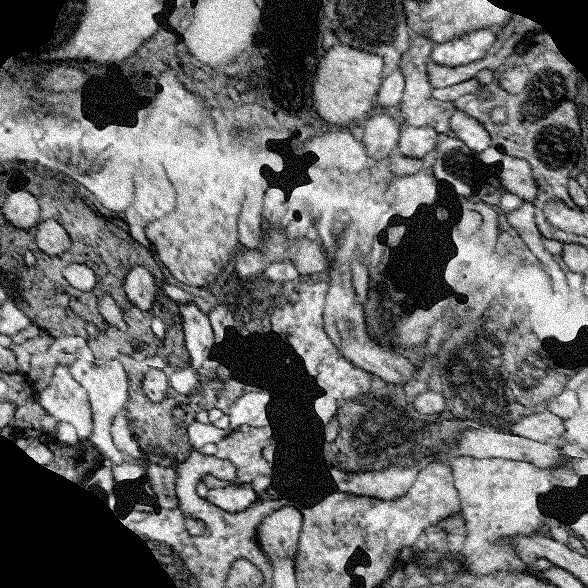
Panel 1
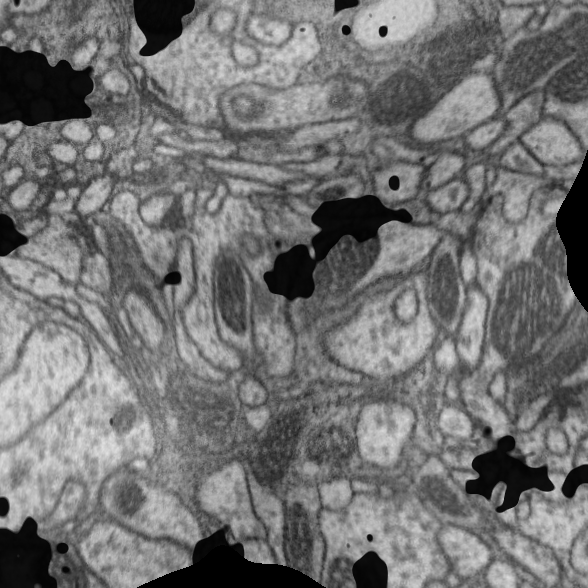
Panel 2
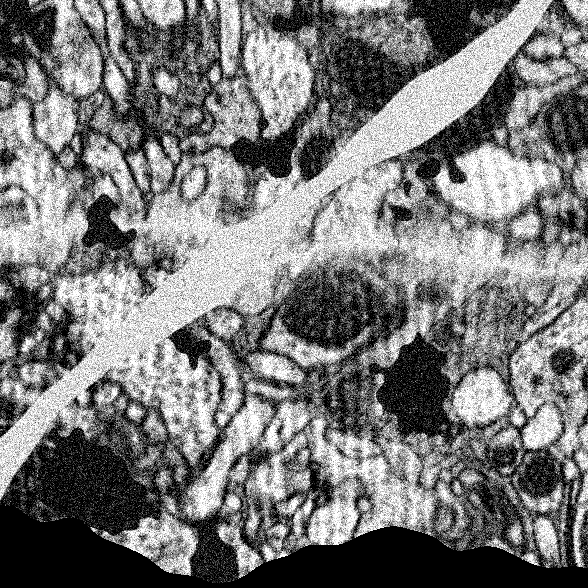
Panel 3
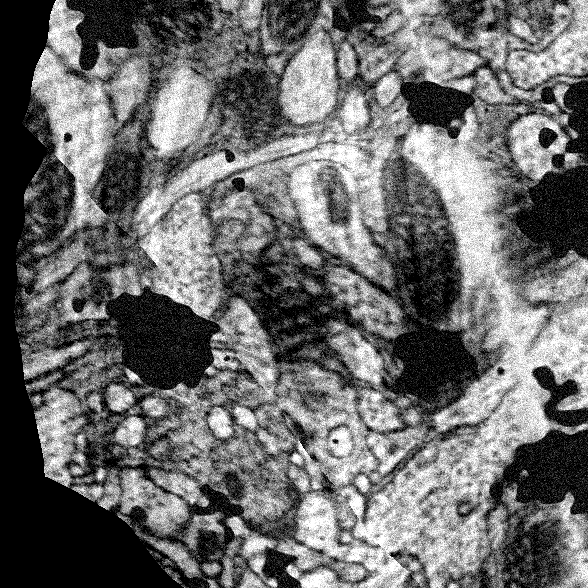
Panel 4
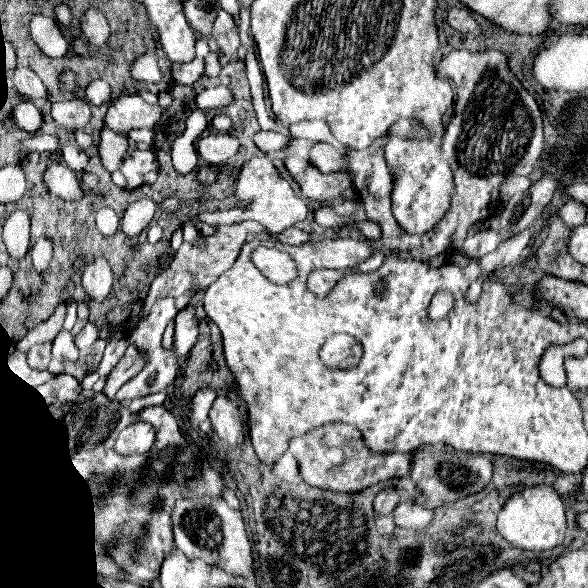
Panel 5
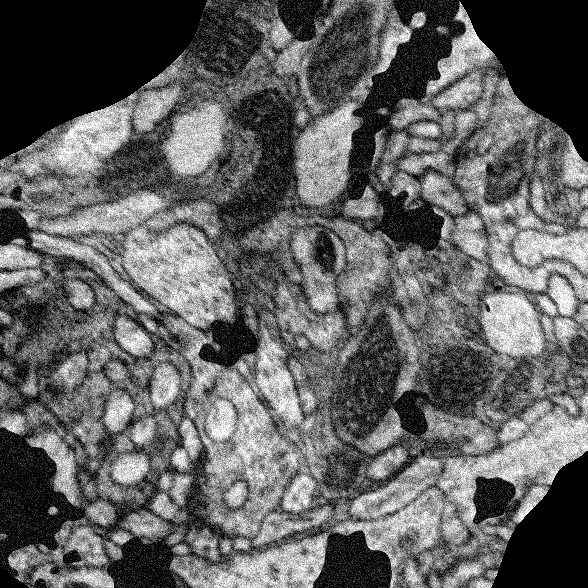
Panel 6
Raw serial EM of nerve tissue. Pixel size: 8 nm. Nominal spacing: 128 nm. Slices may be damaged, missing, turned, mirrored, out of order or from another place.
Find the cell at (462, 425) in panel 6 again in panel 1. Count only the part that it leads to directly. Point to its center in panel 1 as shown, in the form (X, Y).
(538, 426)

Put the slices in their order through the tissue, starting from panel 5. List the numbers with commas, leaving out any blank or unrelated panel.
5, 2, 1, 4, 6, 3

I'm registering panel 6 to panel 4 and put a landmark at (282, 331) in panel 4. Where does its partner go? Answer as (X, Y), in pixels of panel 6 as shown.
(245, 372)

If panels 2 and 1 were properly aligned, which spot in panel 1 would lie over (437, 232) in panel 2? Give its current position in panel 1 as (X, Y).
(441, 157)

